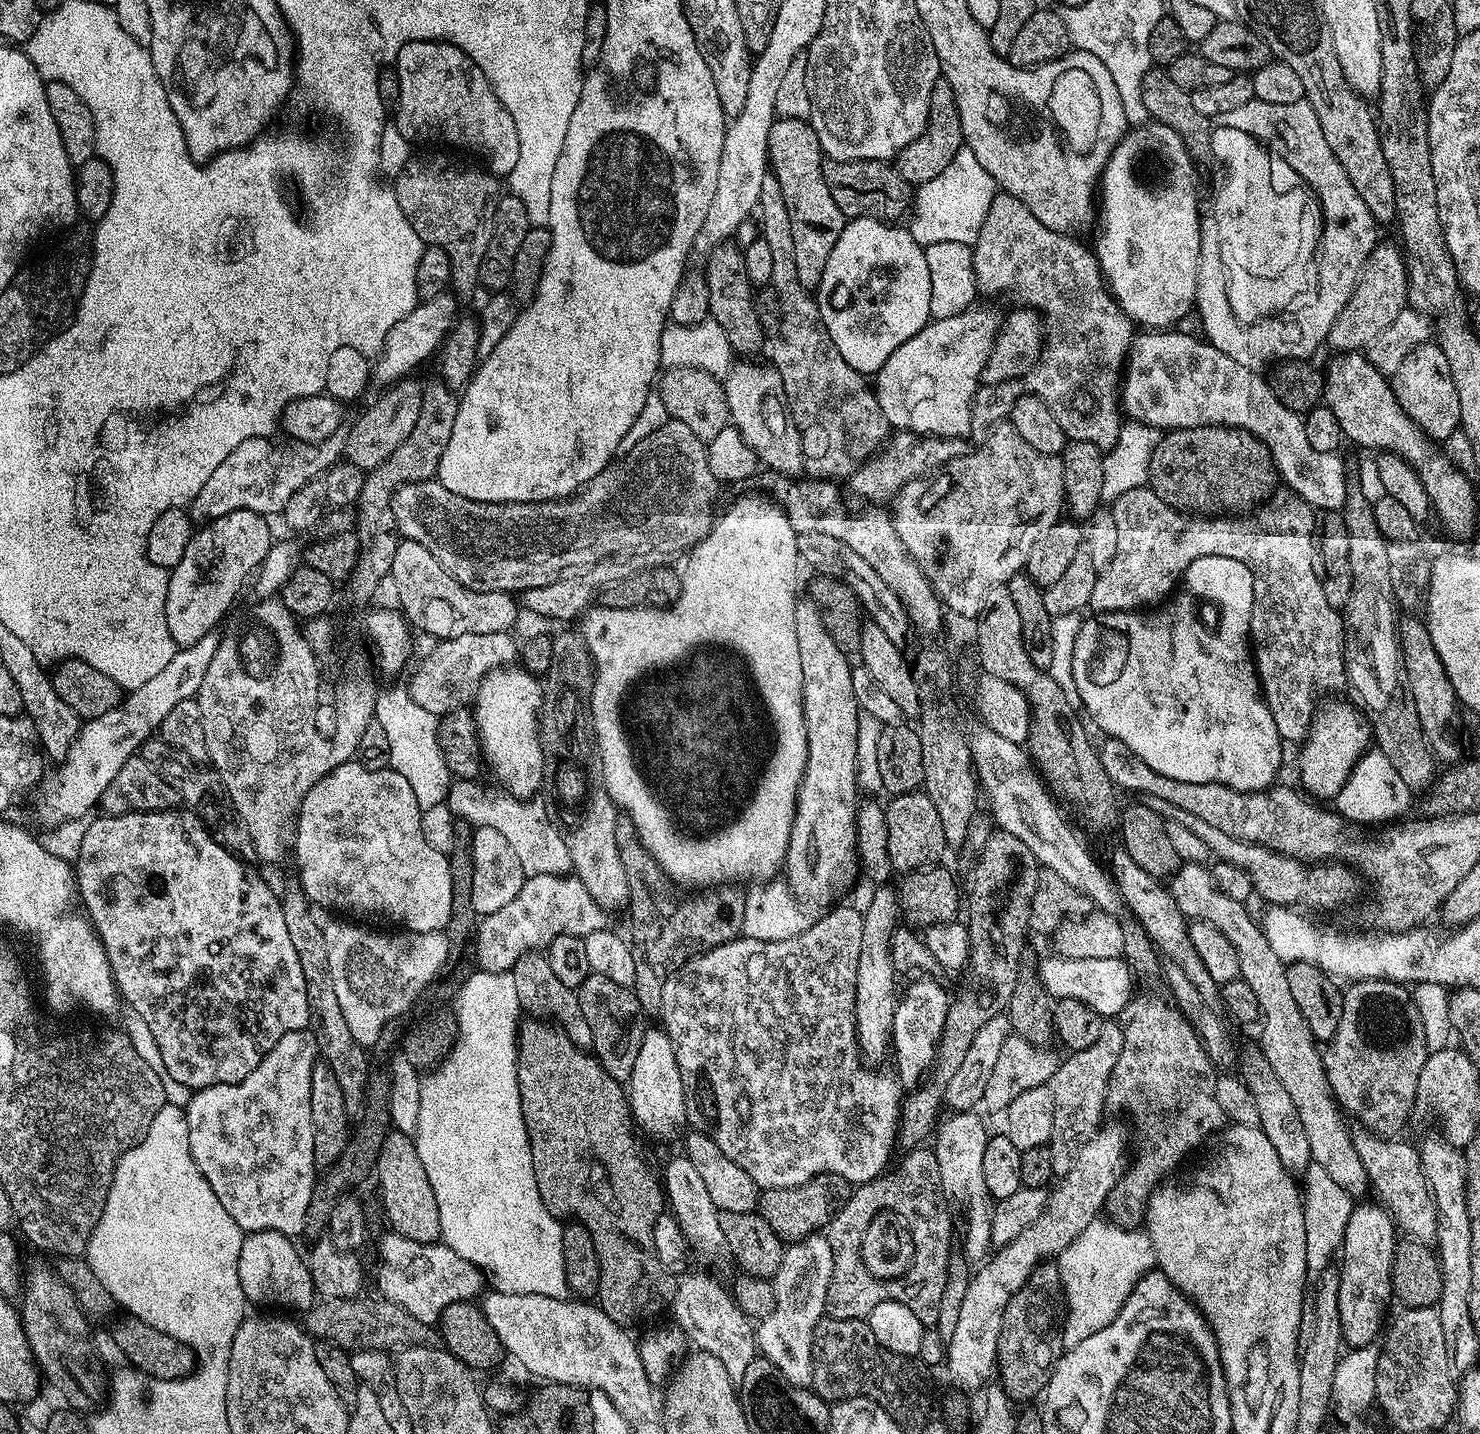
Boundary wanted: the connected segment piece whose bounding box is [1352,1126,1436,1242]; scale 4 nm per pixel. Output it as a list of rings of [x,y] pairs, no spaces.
[[[1363,1126],[1357,1129],[1352,1132],[1354,1150],[1358,1150],[1358,1158],[1362,1158],[1371,1191],[1381,1196],[1379,1199],[1388,1209],[1397,1229],[1409,1240],[1435,1241],[1436,1203],[1432,1200],[1432,1192],[1420,1165],[1417,1145],[1407,1144],[1404,1138],[1377,1136]]]

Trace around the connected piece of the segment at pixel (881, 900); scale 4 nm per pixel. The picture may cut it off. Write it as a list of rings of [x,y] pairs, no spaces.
[[[880,886],[875,891],[872,901],[862,908],[862,950],[858,954],[856,967],[856,1047],[860,1050],[861,1061],[868,1066],[880,1066],[887,1056],[889,1059],[892,1023],[898,999],[898,973],[891,961],[891,938],[901,919],[898,892],[892,886]]]

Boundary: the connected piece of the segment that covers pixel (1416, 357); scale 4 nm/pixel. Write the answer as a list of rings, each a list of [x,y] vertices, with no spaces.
[[[1429,342],[1418,346],[1414,350],[1410,350],[1410,354],[1406,354],[1402,366],[1398,366],[1398,370],[1394,370],[1394,374],[1390,377],[1392,393],[1394,398],[1398,400],[1398,406],[1412,419],[1414,426],[1421,428],[1433,442],[1451,441],[1452,435],[1457,435],[1460,428],[1460,407],[1458,406],[1458,390],[1454,390],[1454,378],[1450,378],[1450,366],[1446,363],[1446,354],[1442,354],[1439,343]]]

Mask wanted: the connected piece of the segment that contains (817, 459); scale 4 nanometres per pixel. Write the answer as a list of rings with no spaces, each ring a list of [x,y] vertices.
[[[771,174],[762,178],[758,227],[774,254],[770,287],[782,302],[782,322],[774,333],[776,341],[772,344],[770,363],[782,378],[792,421],[800,431],[804,472],[817,480],[840,482],[884,447],[890,436],[890,425],[886,414],[882,414],[882,406],[878,406],[869,377],[854,370],[854,366],[849,366],[846,358],[838,354],[838,346],[830,342],[830,334],[820,320],[815,295],[798,282],[790,210],[786,210],[778,178]]]

